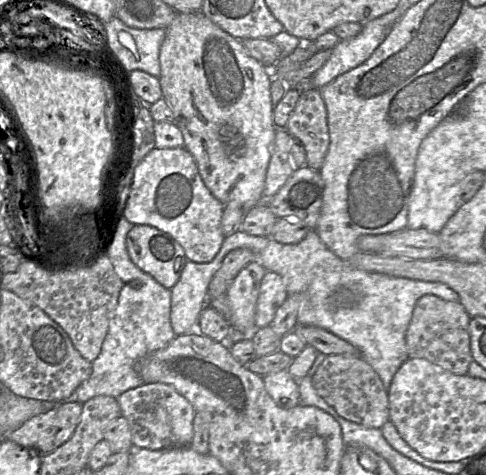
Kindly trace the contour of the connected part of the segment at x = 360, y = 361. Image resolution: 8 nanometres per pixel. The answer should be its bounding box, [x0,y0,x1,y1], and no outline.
[314,355,389,428]

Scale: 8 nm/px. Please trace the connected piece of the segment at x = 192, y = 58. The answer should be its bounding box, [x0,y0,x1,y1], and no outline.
[159,11,275,210]

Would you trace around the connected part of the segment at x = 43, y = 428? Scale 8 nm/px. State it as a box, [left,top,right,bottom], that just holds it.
[5,402,82,455]

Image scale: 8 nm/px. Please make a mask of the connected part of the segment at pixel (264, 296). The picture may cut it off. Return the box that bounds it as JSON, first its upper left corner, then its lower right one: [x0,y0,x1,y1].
[255,271,288,326]

